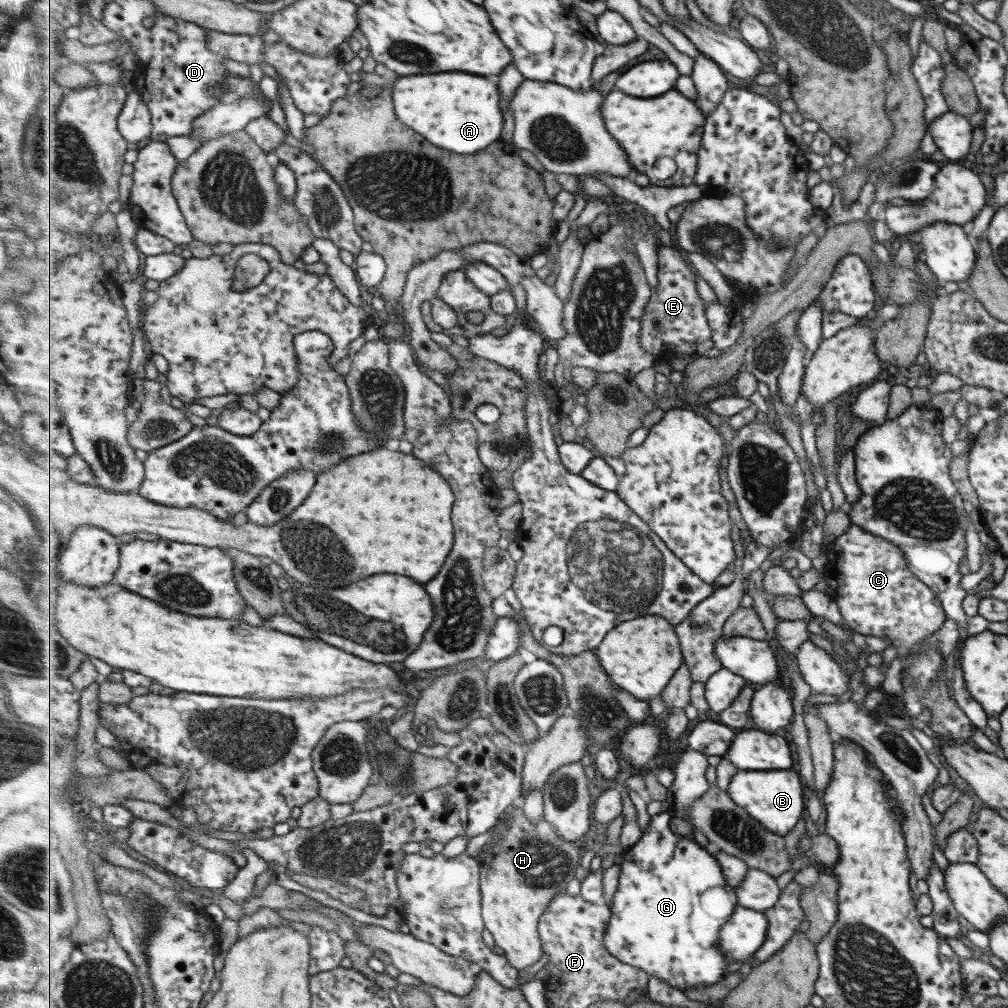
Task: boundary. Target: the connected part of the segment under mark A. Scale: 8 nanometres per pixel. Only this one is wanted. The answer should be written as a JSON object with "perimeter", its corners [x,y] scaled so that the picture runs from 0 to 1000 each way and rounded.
{"perimeter":[[[447,71],[447,73],[416,73],[416,75],[398,75],[390,82],[393,113],[399,120],[420,133],[426,141],[436,147],[449,149],[453,153],[473,153],[497,137],[500,119],[495,107],[497,95],[491,81],[481,75]]]}

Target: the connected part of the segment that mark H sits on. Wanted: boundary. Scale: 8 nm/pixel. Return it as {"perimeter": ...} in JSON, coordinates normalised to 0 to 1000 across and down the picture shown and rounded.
{"perimeter":[[[517,800],[513,804],[505,802],[501,808],[507,813],[505,819],[497,819],[497,814],[494,816],[493,822],[500,825],[499,832],[488,841],[483,856],[478,860],[478,910],[482,921],[489,926],[492,938],[499,941],[500,950],[507,954],[507,958],[524,964],[525,960],[542,946],[534,917],[546,895],[570,871],[576,859],[576,841],[568,834],[558,832],[540,811],[539,813],[533,814],[533,817],[529,817],[521,810]]]}

